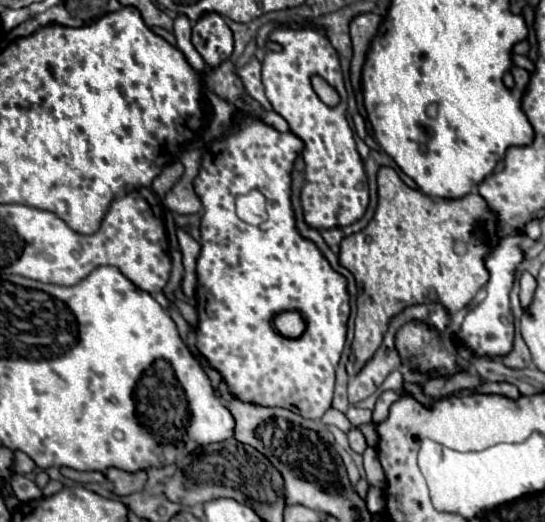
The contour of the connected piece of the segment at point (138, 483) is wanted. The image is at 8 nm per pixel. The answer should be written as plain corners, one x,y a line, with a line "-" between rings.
109,469
107,479
115,485
117,495
129,495
135,491
141,491
147,481
147,471
139,469
137,473
129,473
123,469

